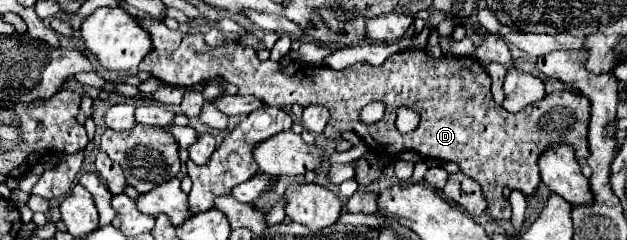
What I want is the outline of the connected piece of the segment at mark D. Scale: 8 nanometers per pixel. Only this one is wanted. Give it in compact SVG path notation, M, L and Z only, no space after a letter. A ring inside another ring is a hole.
M141 18L135 20L149 32L153 50L141 60L139 70L149 72L169 86L191 88L205 84L213 78L223 78L239 88L239 94L251 94L269 106L309 106L321 104L331 112L325 126L325 138L341 138L343 132L357 132L379 158L395 156L403 150L419 152L423 158L455 162L461 172L479 182L487 198L487 212L497 220L509 220L509 200L503 196L503 186L533 196L541 184L539 156L557 144L575 148L577 158L587 158L587 124L589 100L577 92L561 90L547 94L543 100L525 106L521 112L507 112L491 98L491 78L477 58L441 56L429 58L423 50L411 48L391 54L381 66L353 64L345 70L327 66L309 66L293 60L281 68L277 62L261 62L257 52L241 42L229 40L221 48L205 44L203 34L181 34L169 30L161 20ZM379 100L385 104L385 116L377 124L361 124L359 112L365 104ZM407 106L415 110L421 120L413 134L401 134L395 128L397 110Z

